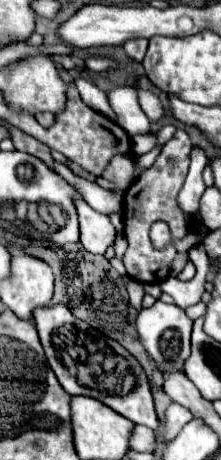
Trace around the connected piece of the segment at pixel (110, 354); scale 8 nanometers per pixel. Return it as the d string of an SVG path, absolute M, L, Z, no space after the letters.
M63 304L37 308L33 312L33 322L37 326L47 362L67 394L97 398L133 424L143 424L151 430L159 428L149 380L137 358L131 356L119 342L75 318Z

